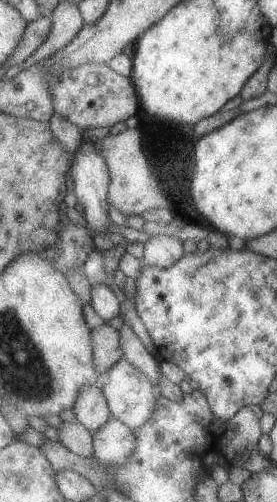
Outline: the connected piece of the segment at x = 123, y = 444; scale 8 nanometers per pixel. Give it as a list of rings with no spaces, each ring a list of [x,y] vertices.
[[[111,415],[97,431],[91,431],[90,434],[93,441],[93,455],[101,463],[111,463],[119,467],[131,457],[135,449],[133,432]]]

